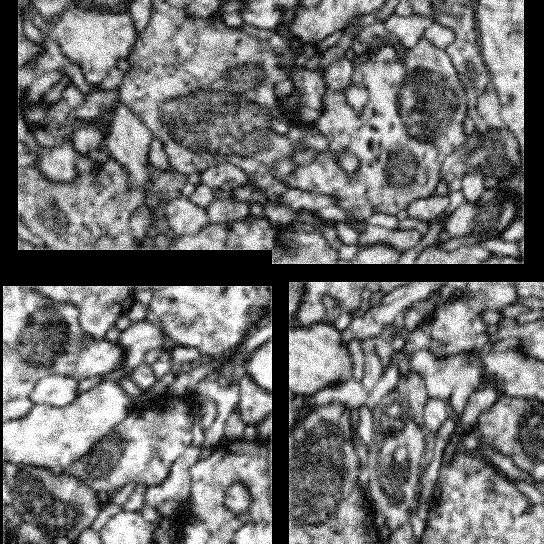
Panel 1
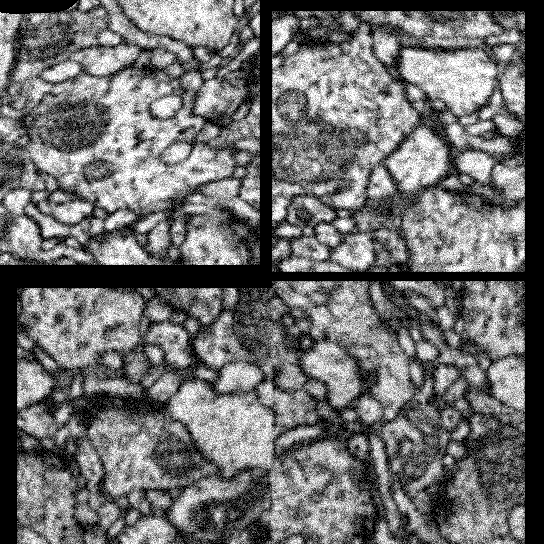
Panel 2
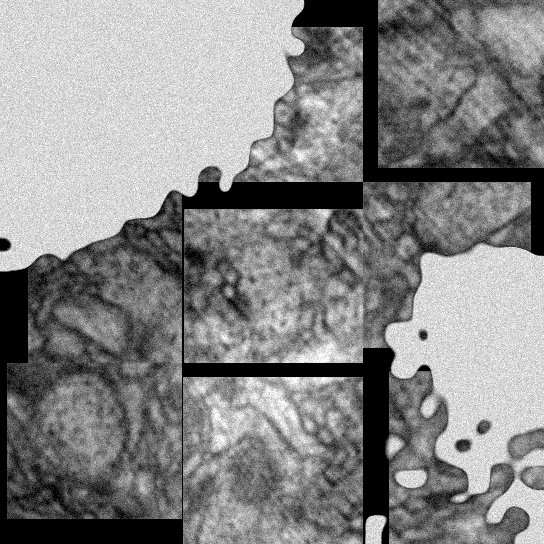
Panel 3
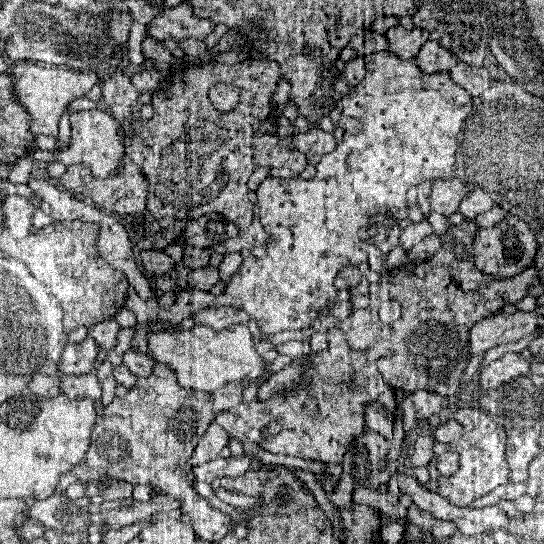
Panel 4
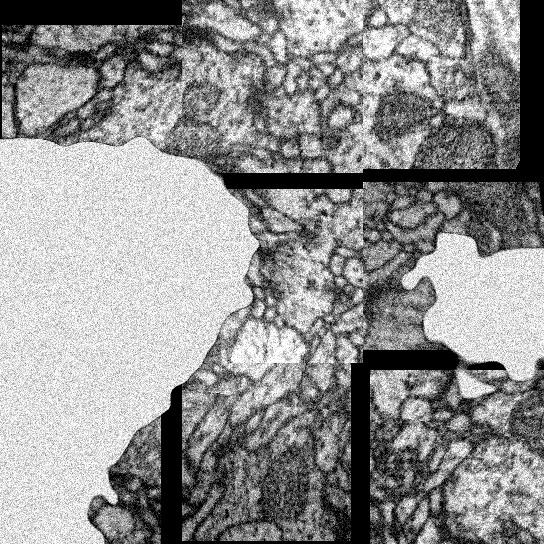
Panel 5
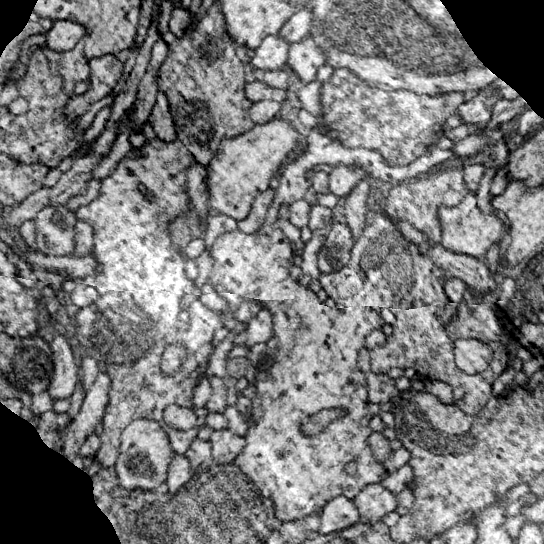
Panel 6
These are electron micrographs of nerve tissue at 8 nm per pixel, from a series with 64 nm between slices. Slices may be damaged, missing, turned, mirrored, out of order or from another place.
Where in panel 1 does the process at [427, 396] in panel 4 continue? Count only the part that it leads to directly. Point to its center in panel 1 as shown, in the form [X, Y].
[435, 414]

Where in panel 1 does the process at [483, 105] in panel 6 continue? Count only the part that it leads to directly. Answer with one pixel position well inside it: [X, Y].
[85, 140]

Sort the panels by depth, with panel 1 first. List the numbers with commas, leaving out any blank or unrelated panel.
1, 2, 5, 3, 4, 6

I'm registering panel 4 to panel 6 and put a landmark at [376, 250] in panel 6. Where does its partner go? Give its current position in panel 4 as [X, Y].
[182, 194]

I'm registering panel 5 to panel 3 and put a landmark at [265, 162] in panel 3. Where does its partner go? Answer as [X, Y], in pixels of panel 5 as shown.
[272, 137]

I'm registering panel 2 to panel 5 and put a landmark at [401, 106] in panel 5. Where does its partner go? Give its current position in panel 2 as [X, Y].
[71, 121]

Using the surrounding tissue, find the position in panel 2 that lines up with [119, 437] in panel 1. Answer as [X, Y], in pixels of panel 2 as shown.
[165, 438]

